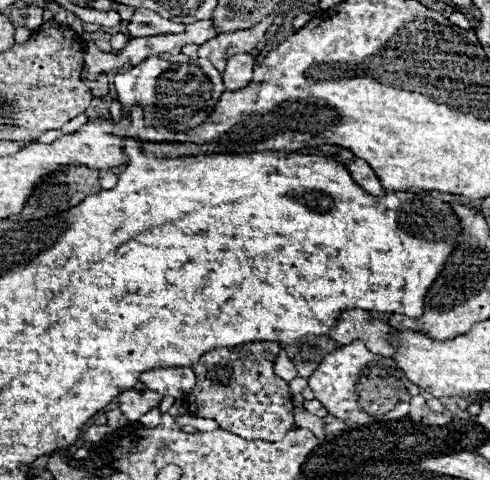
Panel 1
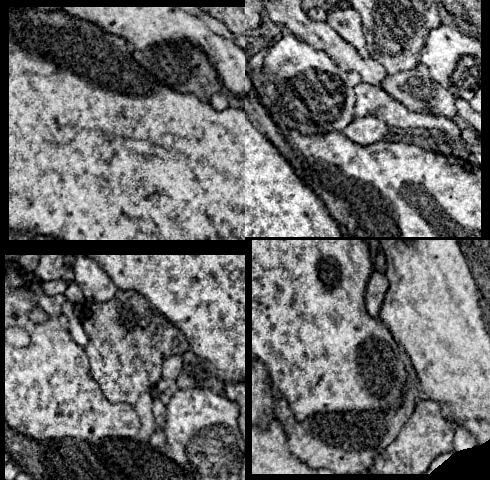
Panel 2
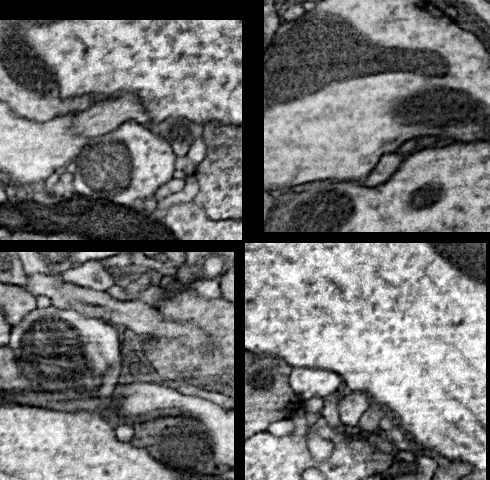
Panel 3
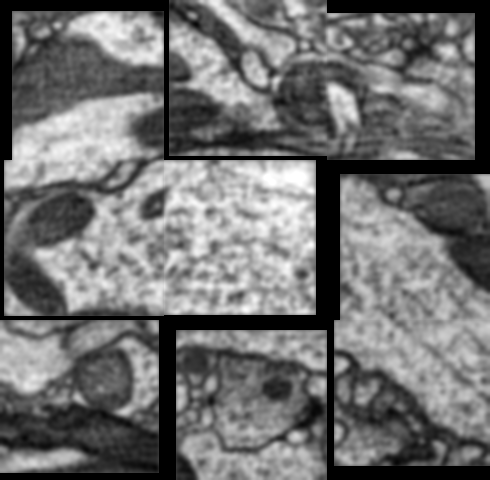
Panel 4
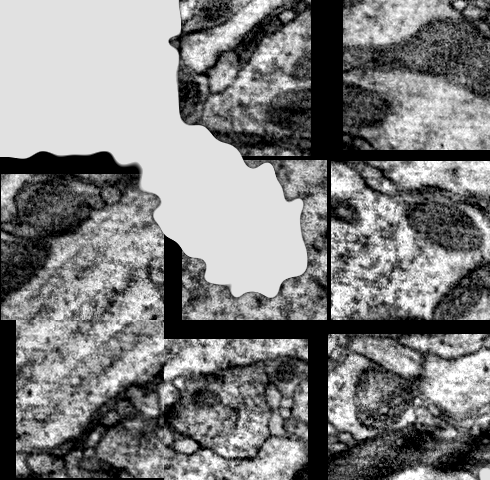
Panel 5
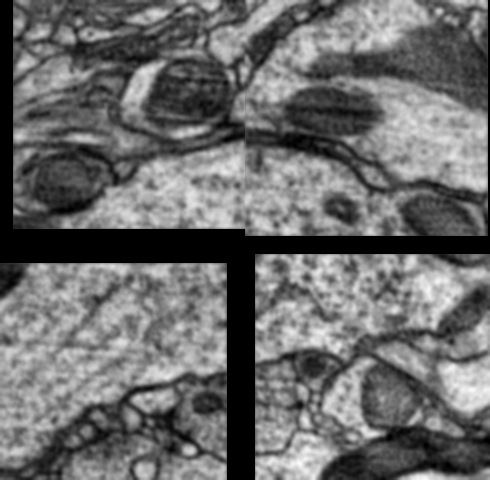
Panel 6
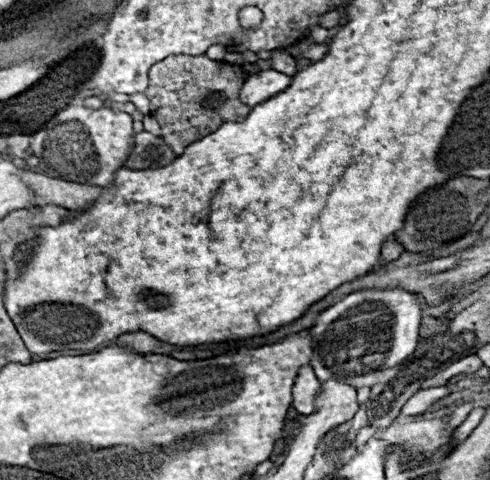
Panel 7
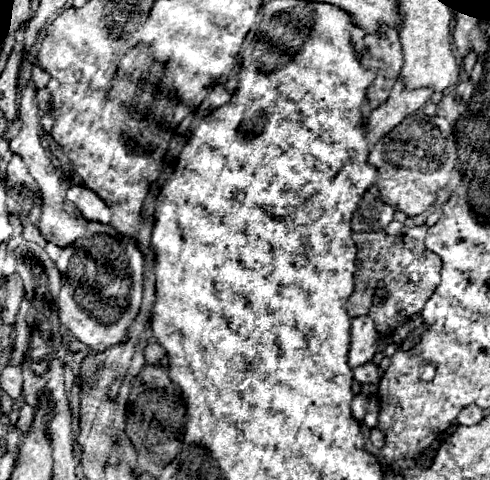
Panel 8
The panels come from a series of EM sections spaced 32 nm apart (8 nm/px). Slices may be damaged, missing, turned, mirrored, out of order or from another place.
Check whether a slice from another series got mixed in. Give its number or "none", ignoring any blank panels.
none

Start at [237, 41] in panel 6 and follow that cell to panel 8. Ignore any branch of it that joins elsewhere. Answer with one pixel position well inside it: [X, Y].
[62, 223]

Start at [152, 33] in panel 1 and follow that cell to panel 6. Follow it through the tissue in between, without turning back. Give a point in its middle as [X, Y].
[152, 14]

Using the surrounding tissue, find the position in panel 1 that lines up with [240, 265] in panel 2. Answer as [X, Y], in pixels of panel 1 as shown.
[247, 254]

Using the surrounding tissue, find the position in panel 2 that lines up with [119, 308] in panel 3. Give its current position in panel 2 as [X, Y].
[303, 21]

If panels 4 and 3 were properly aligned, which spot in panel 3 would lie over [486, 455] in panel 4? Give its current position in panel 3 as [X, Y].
[474, 472]

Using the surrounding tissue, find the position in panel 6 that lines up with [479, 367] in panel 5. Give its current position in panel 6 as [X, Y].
[487, 368]

